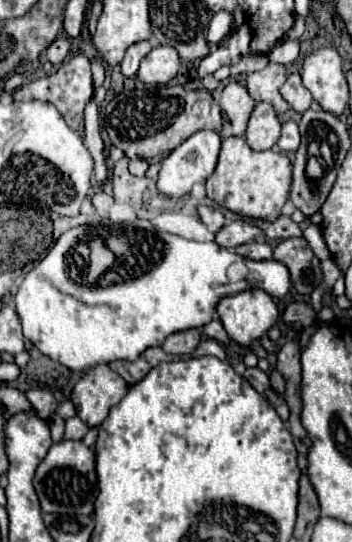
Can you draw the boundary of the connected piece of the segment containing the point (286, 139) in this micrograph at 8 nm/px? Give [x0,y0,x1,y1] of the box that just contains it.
[278,121,300,153]

